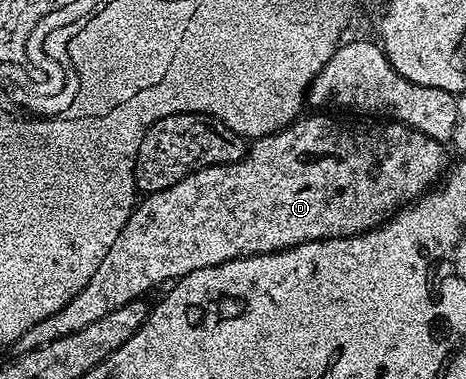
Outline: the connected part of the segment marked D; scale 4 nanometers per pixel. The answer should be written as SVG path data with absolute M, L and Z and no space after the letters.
M314 112L311 118L306 118L307 116L299 117L297 122L286 126L282 130L277 130L274 134L253 139L249 143L245 156L240 160L225 162L222 166L208 166L202 170L192 171L178 183L172 184L171 187L164 188L163 191L155 194L145 195L135 205L134 212L130 215L128 224L124 224L120 236L116 236L116 244L112 244L112 248L108 248L108 256L104 256L104 260L100 260L100 268L96 268L92 280L88 280L84 289L71 302L64 304L64 308L60 308L44 320L32 324L32 328L28 328L28 332L24 332L24 336L18 338L16 343L17 353L27 354L44 344L52 344L52 340L60 340L80 328L88 328L88 324L100 320L100 316L146 296L142 294L148 293L153 286L158 286L161 282L166 282L165 284L173 283L196 268L208 268L216 264L224 264L233 258L245 258L247 254L271 254L274 250L288 250L292 246L299 246L305 242L315 242L321 238L348 238L352 234L364 234L367 230L374 229L375 226L381 226L383 222L387 221L388 216L397 214L403 206L413 202L415 198L422 197L427 190L431 189L443 177L444 171L447 169L447 147L443 143L424 136L424 132L413 130L410 126L403 126L402 123L396 121L391 121L386 124L390 126L386 127L365 126L362 122L358 122L353 126L350 122L337 122L336 119L329 118L328 115L322 113L326 112Z

